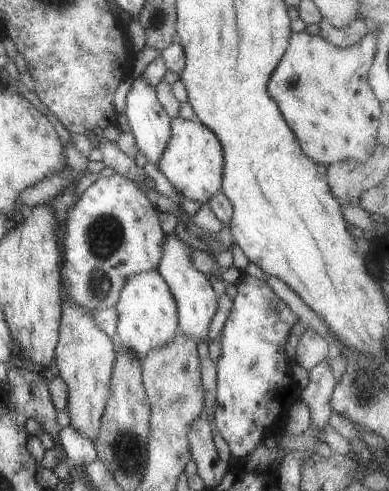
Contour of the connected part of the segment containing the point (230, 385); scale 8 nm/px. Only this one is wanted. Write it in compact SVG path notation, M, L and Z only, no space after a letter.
M244 274L236 286L238 296L232 304L230 316L221 334L222 356L217 362L218 403L213 420L216 429L228 443L231 456L240 460L252 453L258 444L268 437L277 437L282 430L282 421L289 414L294 402L301 400L303 388L288 372L286 344L300 318L285 304L265 281Z

